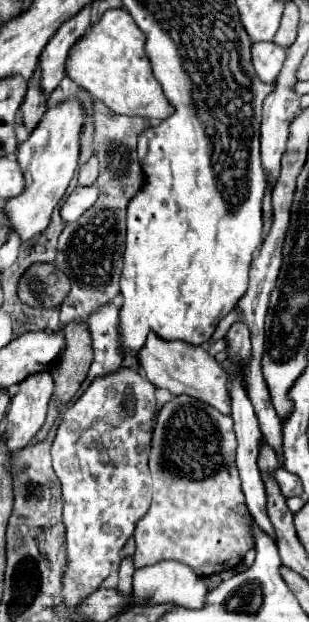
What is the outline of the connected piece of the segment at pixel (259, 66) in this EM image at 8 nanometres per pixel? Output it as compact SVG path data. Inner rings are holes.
M255 43L253 45L253 67L261 81L273 83L283 67L285 49L275 43Z

